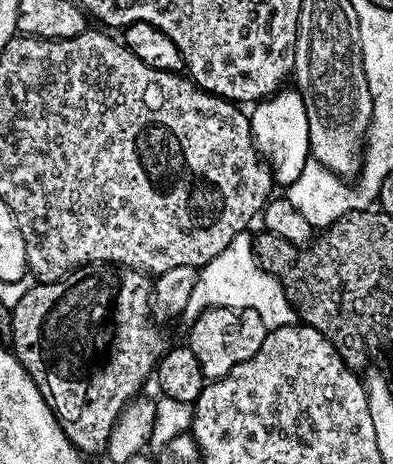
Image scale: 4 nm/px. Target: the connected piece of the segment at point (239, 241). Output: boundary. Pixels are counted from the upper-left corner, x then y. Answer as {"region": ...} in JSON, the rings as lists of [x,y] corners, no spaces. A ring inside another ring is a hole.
{"region":[[[248,234],[236,235],[210,263],[197,271],[197,280],[191,289],[191,297],[187,301],[184,314],[196,317],[208,307],[238,307],[239,309],[255,309],[259,317],[263,317],[266,329],[275,327],[291,327],[298,322],[297,313],[293,310],[279,281],[267,274],[257,263],[253,255],[253,239]]]}

